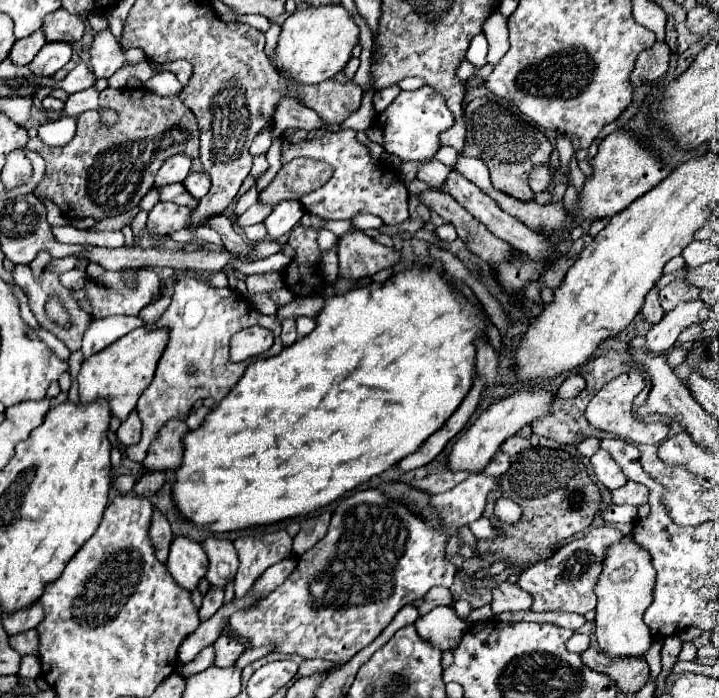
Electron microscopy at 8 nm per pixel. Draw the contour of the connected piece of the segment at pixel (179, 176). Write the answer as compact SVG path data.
M172 156L168 158L162 168L158 170L158 176L154 180L154 188L160 188L162 184L176 184L176 182L184 182L184 178L190 172L190 158L186 156Z

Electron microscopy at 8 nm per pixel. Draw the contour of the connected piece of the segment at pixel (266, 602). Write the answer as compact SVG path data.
M472 474L452 490L432 496L430 504L434 504L434 510L438 510L438 526L432 526L428 520L414 516L414 512L410 512L404 504L394 504L394 500L390 500L382 492L352 492L338 502L328 534L312 550L298 558L296 570L282 586L278 586L268 598L262 600L262 608L234 614L234 632L248 638L252 648L274 644L276 652L300 654L302 658L324 658L334 664L346 664L356 652L370 644L386 628L386 624L390 624L390 620L402 606L420 600L432 586L452 586L456 566L444 556L446 544L454 534L458 534L462 526L482 516L486 496L488 492L496 490L496 484L496 478Z

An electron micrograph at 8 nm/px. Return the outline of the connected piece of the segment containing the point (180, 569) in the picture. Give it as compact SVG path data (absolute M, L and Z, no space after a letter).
M178 536L172 540L166 568L180 588L192 592L206 574L208 556L200 544L192 542L190 538Z

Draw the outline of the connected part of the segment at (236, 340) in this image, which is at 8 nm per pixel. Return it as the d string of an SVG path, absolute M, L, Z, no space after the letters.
M254 326L236 332L230 340L230 360L242 362L252 356L260 356L274 344L274 334L268 328Z

